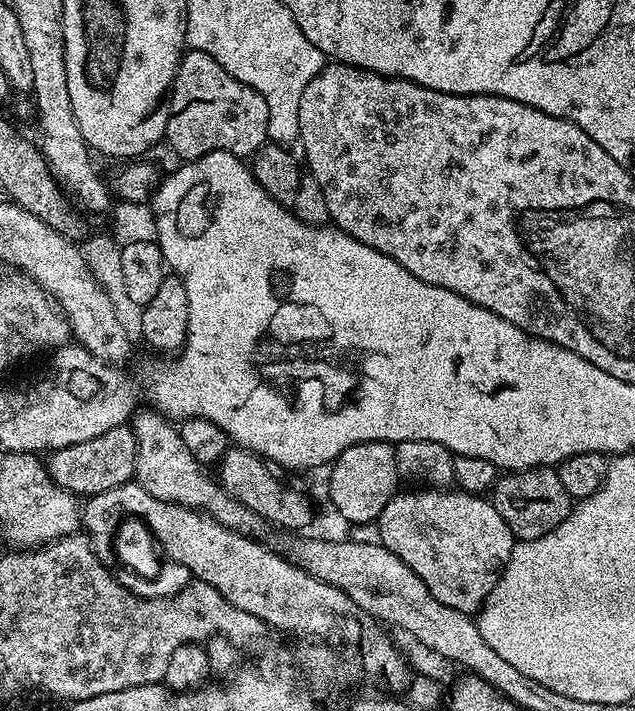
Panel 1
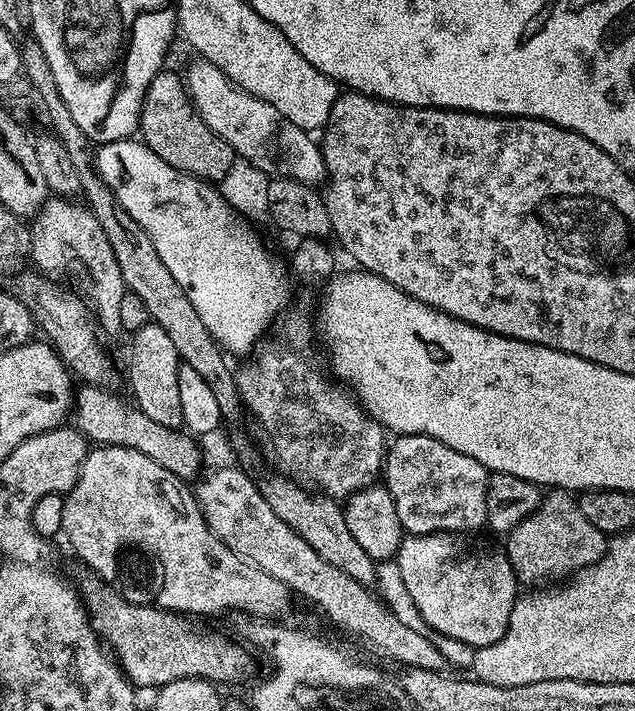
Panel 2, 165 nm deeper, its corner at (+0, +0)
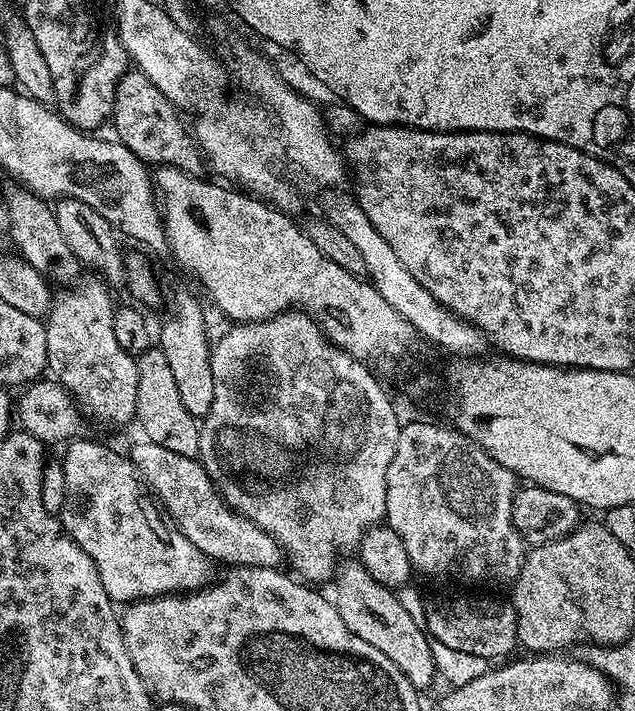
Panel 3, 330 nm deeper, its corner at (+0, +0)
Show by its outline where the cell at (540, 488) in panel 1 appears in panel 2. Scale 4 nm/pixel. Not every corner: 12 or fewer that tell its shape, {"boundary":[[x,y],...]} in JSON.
{"boundary":[[552,490],[507,532],[517,581],[544,586],[598,563],[609,537]]}

